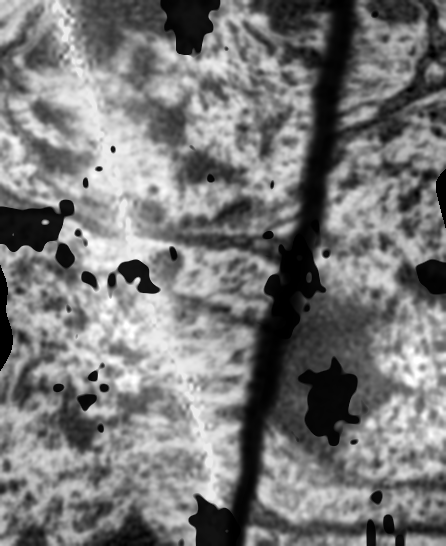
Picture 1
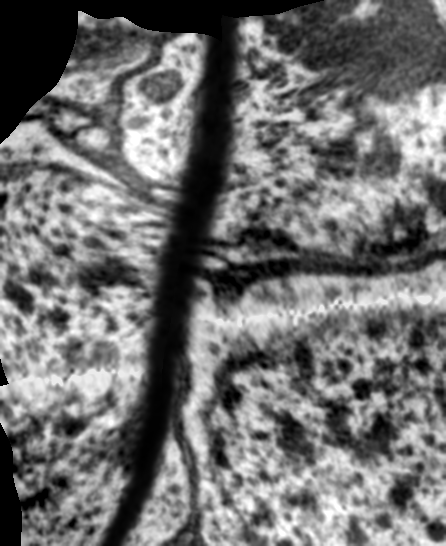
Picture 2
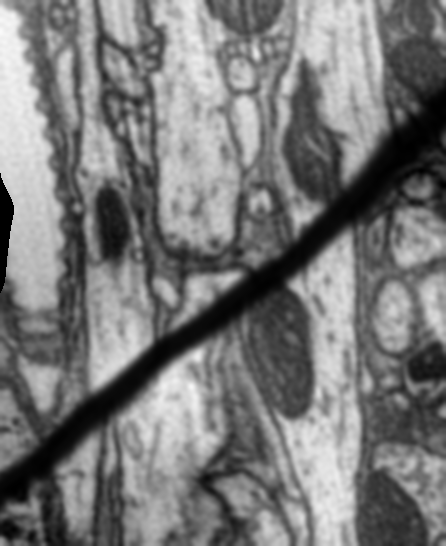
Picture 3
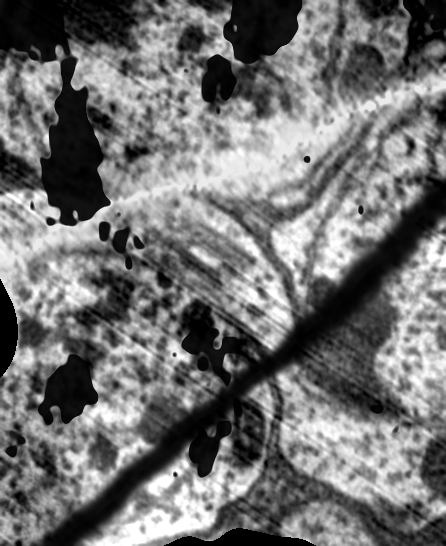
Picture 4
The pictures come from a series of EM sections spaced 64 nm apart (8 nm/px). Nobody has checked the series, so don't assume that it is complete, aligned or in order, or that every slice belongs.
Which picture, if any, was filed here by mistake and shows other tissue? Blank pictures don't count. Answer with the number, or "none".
3

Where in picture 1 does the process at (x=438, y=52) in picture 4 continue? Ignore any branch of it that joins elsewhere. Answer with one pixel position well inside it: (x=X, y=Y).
(x=435, y=73)

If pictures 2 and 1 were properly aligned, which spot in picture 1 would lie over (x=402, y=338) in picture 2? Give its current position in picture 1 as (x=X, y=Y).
(x=97, y=296)

